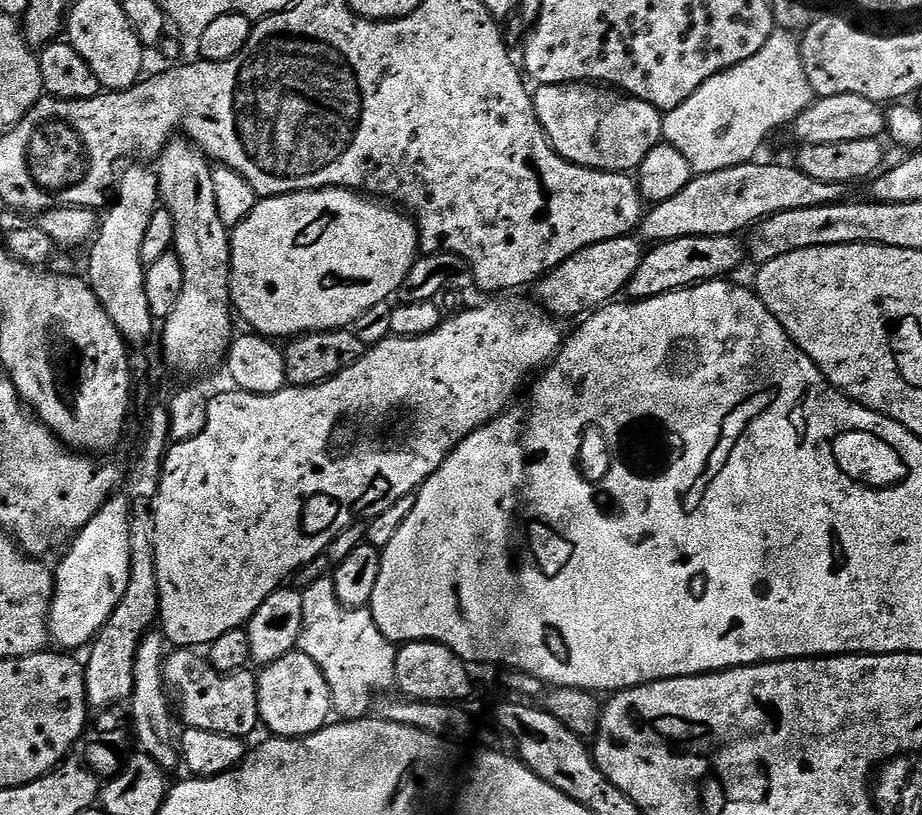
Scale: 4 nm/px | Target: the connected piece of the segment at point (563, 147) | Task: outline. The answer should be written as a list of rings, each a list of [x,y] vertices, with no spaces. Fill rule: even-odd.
[[[592,82],[578,84],[542,84],[535,89],[536,113],[542,122],[548,140],[556,147],[556,153],[571,164],[583,168],[596,168],[599,172],[631,173],[639,169],[641,162],[664,140],[664,116],[650,102],[636,100],[608,86],[597,86]]]

